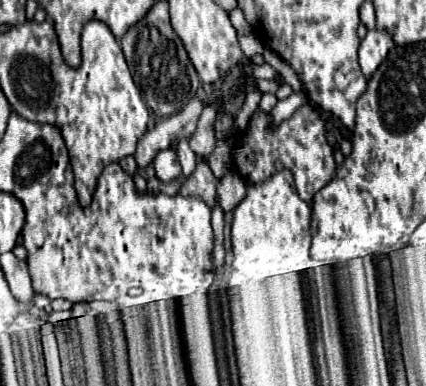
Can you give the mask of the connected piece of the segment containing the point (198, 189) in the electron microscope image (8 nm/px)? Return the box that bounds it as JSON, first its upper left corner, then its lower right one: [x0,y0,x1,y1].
[180,161,218,209]

